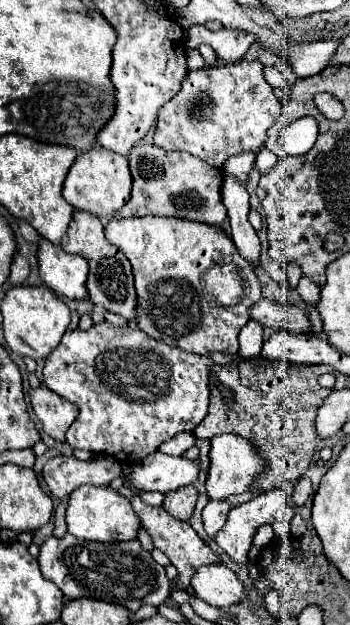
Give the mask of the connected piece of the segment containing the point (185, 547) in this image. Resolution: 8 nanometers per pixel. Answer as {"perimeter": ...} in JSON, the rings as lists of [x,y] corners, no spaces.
{"perimeter":[[[138,495],[132,497],[132,507],[134,507],[134,513],[140,517],[140,523],[142,523],[140,527],[150,535],[154,547],[160,549],[162,553],[166,553],[168,559],[172,561],[172,565],[178,569],[176,585],[178,585],[180,589],[184,589],[184,587],[190,585],[190,577],[192,577],[192,573],[194,573],[200,565],[220,563],[218,555],[198,537],[198,533],[190,527],[190,523],[170,517],[168,513],[164,513],[162,507],[150,507],[150,505],[142,503],[142,499],[140,499]]]}

